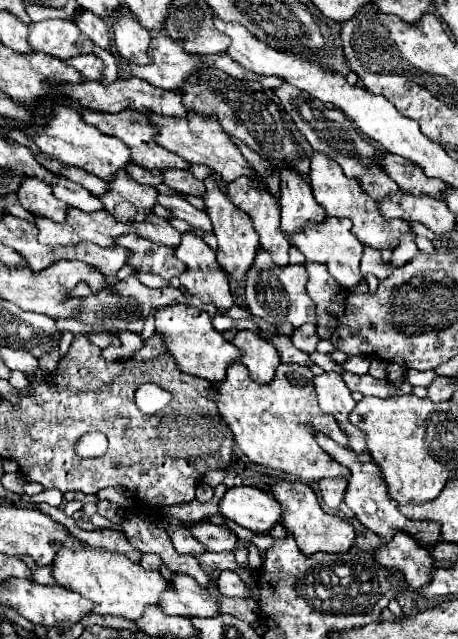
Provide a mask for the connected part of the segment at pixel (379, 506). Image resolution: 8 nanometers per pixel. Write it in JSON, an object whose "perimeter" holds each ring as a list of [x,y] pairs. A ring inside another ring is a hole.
{"perimeter":[[[314,433],[314,435],[316,435],[318,445],[324,451],[328,451],[334,461],[338,461],[340,465],[346,465],[350,469],[350,477],[348,477],[348,487],[346,487],[344,501],[356,513],[356,519],[364,527],[368,527],[370,531],[378,533],[384,539],[392,537],[392,533],[396,533],[396,529],[404,529],[406,533],[412,533],[412,537],[416,537],[416,541],[420,545],[424,545],[424,547],[438,543],[438,539],[440,539],[440,527],[438,525],[432,525],[432,521],[414,521],[414,519],[408,519],[406,515],[402,515],[398,511],[398,505],[392,501],[392,497],[388,497],[388,489],[386,489],[386,485],[384,485],[384,481],[380,477],[380,467],[372,461],[372,455],[368,451],[354,453],[352,449],[348,449],[344,445],[338,445],[330,437],[326,437],[324,433]]]}

